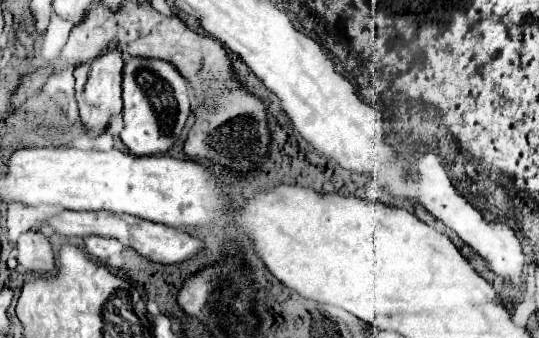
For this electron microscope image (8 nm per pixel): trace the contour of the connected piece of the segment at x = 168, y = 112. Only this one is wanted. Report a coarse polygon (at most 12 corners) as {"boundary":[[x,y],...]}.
{"boundary":[[162,59],[122,69],[124,145],[162,155],[190,115],[188,83]]}

